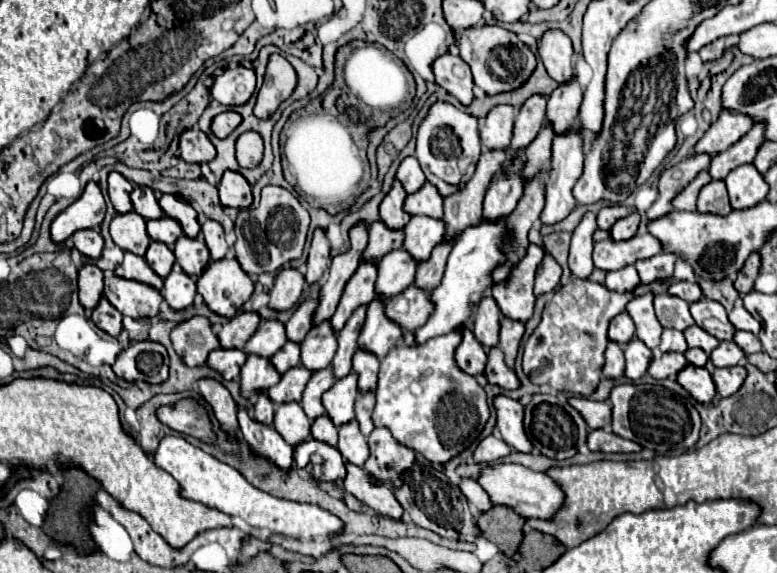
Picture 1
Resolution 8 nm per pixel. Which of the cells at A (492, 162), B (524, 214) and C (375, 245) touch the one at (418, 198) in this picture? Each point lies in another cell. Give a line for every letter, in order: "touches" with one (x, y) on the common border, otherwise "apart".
A: touches (442, 207)
B: apart
C: apart

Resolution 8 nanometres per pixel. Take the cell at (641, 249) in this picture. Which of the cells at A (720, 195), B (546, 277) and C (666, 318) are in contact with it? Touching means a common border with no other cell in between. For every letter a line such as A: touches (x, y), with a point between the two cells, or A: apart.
A: apart
B: apart
C: apart

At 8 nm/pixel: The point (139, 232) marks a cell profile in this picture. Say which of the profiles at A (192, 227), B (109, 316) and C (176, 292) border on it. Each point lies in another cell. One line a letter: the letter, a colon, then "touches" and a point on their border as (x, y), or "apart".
A: apart
B: apart
C: apart

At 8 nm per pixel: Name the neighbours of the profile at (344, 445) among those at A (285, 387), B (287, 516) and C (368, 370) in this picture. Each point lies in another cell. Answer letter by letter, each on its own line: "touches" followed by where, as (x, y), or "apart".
A: apart
B: apart
C: apart

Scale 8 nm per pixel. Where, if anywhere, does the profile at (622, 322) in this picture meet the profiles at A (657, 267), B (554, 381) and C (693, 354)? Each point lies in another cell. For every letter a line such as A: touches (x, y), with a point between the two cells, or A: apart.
A: apart
B: touches (608, 323)
C: apart

